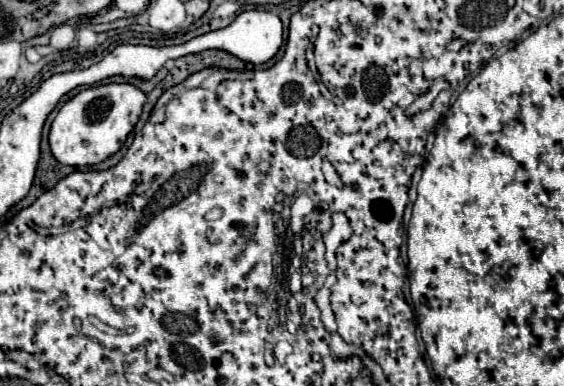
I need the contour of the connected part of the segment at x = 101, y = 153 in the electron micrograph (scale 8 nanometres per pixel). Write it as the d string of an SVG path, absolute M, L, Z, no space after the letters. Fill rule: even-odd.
M109 82L81 90L63 104L51 124L49 146L61 164L93 166L115 154L135 128L145 104L145 92L127 82Z

